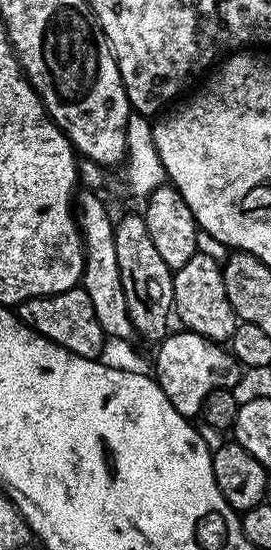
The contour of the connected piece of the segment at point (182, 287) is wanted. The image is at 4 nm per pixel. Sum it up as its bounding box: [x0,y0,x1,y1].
[173,253,239,342]

